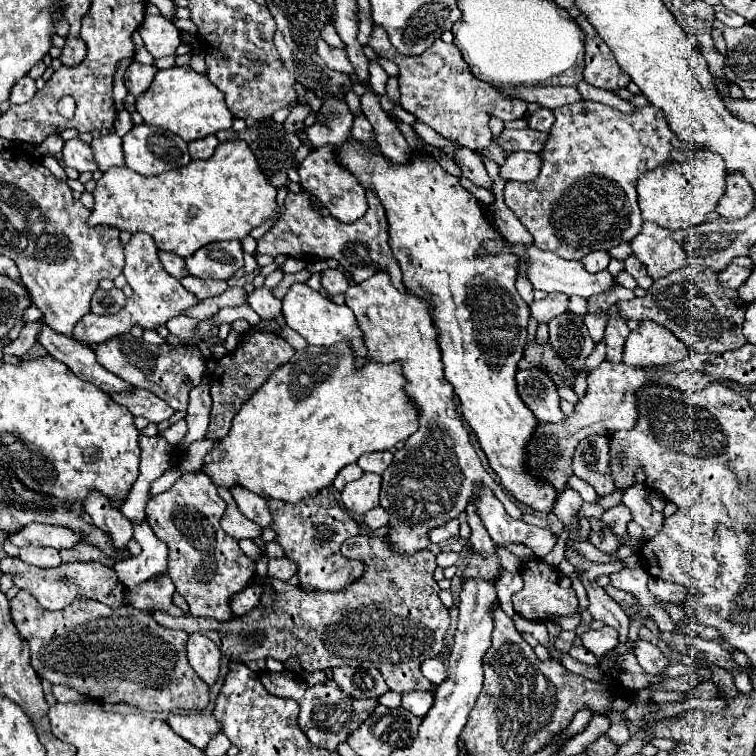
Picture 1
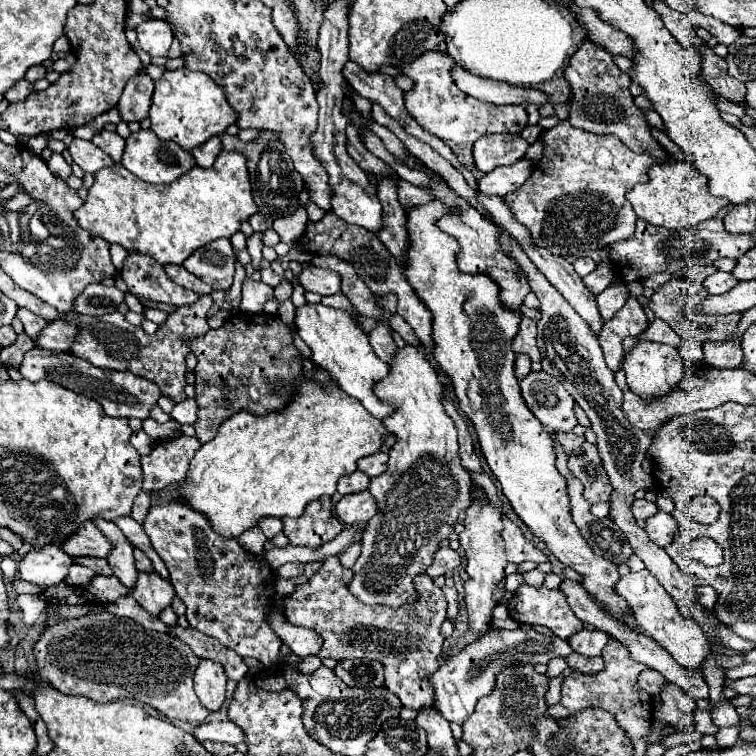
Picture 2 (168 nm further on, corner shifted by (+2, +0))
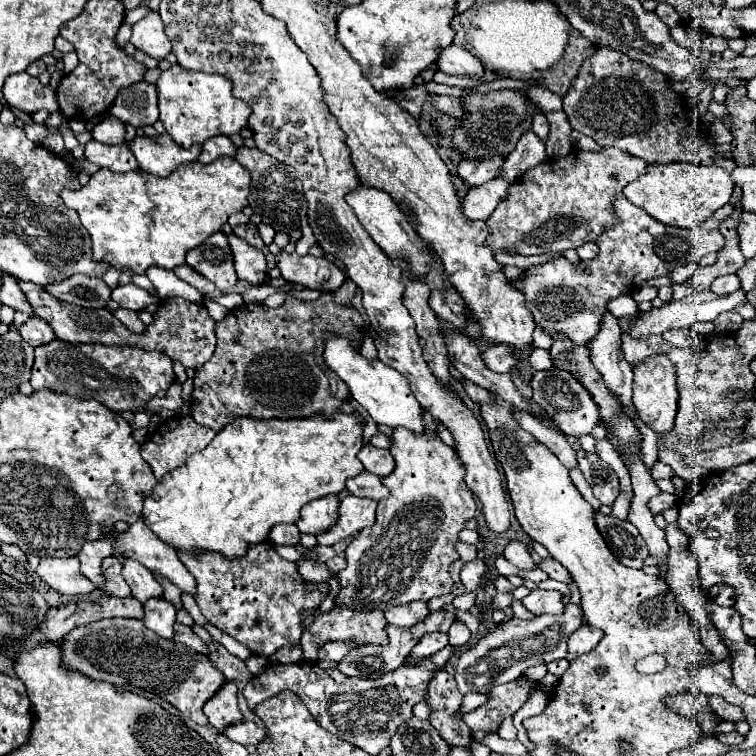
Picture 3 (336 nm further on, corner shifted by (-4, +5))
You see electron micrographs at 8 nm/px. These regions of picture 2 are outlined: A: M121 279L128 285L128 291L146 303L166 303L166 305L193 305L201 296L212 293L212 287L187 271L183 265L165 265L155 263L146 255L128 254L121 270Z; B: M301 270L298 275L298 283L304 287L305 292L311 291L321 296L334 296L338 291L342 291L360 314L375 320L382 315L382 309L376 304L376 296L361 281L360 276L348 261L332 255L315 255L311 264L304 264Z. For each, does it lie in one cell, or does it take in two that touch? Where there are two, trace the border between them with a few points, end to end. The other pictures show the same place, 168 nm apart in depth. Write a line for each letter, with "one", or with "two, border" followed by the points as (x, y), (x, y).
A: two, border (164, 266), (165, 272), (178, 285), (190, 288), (201, 295)
B: two, border (311, 264), (334, 270), (340, 277), (341, 290)

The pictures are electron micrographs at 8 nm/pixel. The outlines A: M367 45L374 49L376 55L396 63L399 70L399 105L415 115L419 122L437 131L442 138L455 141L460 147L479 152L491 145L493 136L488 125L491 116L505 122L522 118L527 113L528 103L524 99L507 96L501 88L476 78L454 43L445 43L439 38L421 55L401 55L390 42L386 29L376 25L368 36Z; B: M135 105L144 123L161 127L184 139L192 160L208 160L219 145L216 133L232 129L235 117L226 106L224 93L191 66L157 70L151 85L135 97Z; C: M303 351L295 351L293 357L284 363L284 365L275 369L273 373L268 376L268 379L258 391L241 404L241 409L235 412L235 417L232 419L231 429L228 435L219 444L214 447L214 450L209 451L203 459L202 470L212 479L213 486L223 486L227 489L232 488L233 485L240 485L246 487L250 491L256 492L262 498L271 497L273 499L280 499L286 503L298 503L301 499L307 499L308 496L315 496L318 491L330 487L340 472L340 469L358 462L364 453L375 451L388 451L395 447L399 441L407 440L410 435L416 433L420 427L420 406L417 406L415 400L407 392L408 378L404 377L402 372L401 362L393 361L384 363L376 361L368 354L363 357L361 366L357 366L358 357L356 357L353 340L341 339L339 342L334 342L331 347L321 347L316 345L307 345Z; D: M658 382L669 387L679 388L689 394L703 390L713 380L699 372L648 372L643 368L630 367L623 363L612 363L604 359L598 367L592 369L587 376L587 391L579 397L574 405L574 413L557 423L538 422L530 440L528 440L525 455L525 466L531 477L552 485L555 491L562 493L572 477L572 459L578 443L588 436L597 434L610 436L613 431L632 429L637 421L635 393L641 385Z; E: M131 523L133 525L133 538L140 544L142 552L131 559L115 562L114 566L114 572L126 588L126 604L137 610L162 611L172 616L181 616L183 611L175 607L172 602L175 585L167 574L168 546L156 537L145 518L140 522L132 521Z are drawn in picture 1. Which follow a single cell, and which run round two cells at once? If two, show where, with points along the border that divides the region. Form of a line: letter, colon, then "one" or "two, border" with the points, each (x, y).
A: one
B: two, border (215, 134), (208, 134), (187, 142)
C: one
D: one
E: two, border (166, 572), (148, 578), (126, 589)

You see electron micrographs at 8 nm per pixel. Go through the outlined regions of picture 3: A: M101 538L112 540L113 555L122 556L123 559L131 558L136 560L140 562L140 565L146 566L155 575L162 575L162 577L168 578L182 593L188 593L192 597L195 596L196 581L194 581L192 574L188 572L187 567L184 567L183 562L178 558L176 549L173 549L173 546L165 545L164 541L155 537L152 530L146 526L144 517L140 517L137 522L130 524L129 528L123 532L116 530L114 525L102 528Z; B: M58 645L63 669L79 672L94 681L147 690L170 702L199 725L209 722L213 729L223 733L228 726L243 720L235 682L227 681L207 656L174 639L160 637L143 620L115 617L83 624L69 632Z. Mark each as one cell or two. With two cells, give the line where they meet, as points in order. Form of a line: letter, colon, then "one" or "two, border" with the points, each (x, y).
A: one
B: two, border (226, 680), (202, 706), (204, 716), (208, 721)

